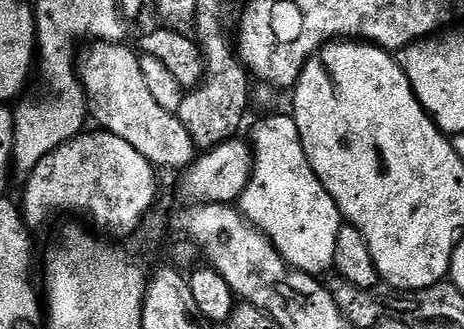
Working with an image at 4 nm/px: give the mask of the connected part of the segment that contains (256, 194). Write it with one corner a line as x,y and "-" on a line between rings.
293,115
264,117
251,130
248,143
251,152
254,153
254,168
250,171
248,184
240,197
242,215
274,244
283,260
287,260
293,268
298,268
315,278
321,277
321,272
329,273
334,266
336,234
340,234
344,221
336,202
330,197
328,190
324,190
320,178
316,178
308,162
308,154
304,154
300,130
296,130

